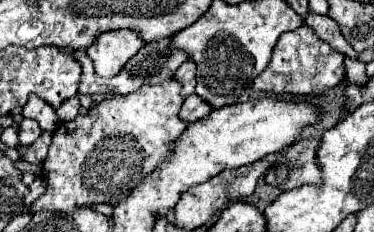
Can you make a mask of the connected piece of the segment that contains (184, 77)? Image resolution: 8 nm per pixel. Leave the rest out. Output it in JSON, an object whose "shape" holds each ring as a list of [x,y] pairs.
{"shape":[[[191,59],[185,61],[185,63],[177,69],[175,79],[183,85],[183,89],[181,89],[181,97],[183,97],[183,99],[189,97],[189,95],[193,93],[193,89],[195,89],[195,63],[193,63]]]}

